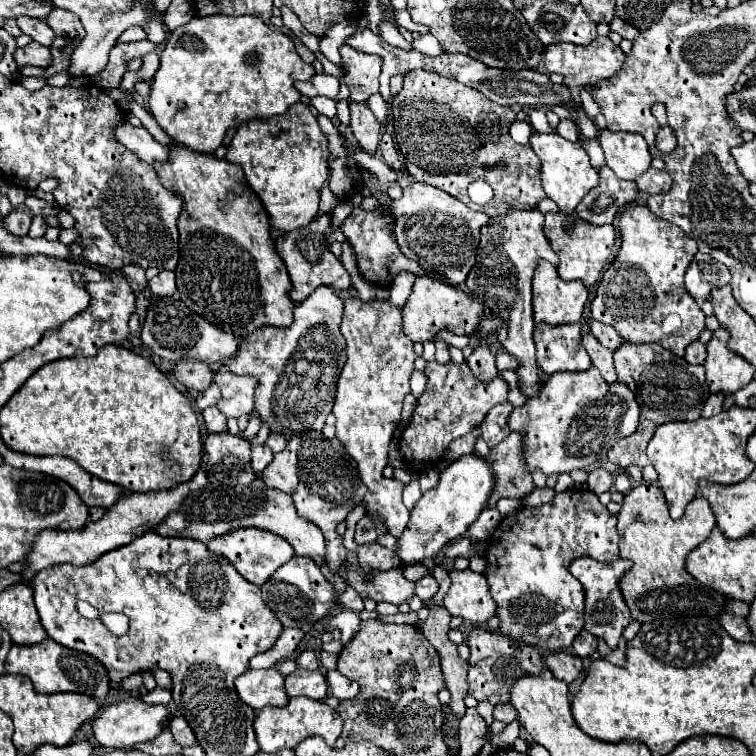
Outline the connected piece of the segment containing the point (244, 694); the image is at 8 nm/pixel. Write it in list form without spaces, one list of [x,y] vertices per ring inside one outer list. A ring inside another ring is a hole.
[[[276,668],[268,670],[248,670],[234,680],[236,692],[244,704],[252,706],[254,712],[264,706],[282,708],[288,704],[288,696],[284,692],[284,676]]]

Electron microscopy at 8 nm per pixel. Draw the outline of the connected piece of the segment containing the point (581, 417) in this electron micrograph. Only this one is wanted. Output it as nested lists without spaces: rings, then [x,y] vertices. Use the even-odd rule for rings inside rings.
[[[596,368],[584,372],[556,372],[542,392],[508,416],[510,430],[524,432],[524,458],[528,472],[540,468],[548,474],[572,472],[604,460],[606,452],[622,438],[636,432],[638,402],[624,382],[608,384]]]

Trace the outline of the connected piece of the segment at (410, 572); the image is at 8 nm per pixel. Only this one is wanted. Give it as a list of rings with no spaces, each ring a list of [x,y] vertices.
[[[408,564],[408,566],[402,566],[402,574],[404,574],[406,580],[416,582],[416,580],[420,580],[424,574],[428,574],[428,570],[426,570],[426,566],[422,566],[422,564]]]

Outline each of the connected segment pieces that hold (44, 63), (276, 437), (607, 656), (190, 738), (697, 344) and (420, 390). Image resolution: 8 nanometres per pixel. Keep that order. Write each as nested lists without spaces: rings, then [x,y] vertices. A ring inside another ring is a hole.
[[[30,42],[28,46],[24,48],[18,48],[14,52],[14,60],[18,64],[18,68],[22,66],[40,66],[40,68],[48,68],[52,64],[52,56],[50,56],[50,50],[42,44],[36,44],[36,42]]]
[[[270,434],[268,440],[266,440],[266,446],[276,454],[276,452],[282,452],[286,448],[286,438],[282,434]]]
[[[622,638],[620,644],[616,648],[608,648],[608,644],[604,644],[604,640],[598,640],[598,654],[602,660],[608,660],[612,664],[622,666],[624,664],[624,650],[626,650],[626,640]]]
[[[178,716],[178,718],[170,720],[170,732],[174,734],[174,740],[180,746],[194,746],[196,744],[196,734],[190,730],[184,716]]]
[[[694,340],[694,342],[686,348],[684,358],[686,358],[686,362],[690,362],[690,364],[702,364],[704,358],[706,358],[706,346],[704,346],[700,340]]]
[[[414,370],[412,376],[410,376],[410,386],[412,386],[412,396],[420,398],[424,394],[424,388],[426,388],[426,376],[424,376],[424,372]]]

